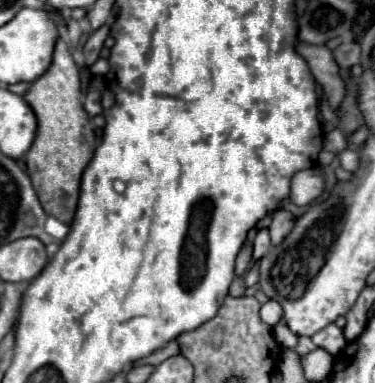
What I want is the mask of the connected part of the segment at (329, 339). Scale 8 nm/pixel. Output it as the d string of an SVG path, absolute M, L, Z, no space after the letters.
M329 324L327 328L323 328L323 330L317 332L311 340L313 340L319 348L327 350L331 356L341 354L341 350L347 346L347 340L345 340L345 336L343 336L343 330L339 330L335 324Z

